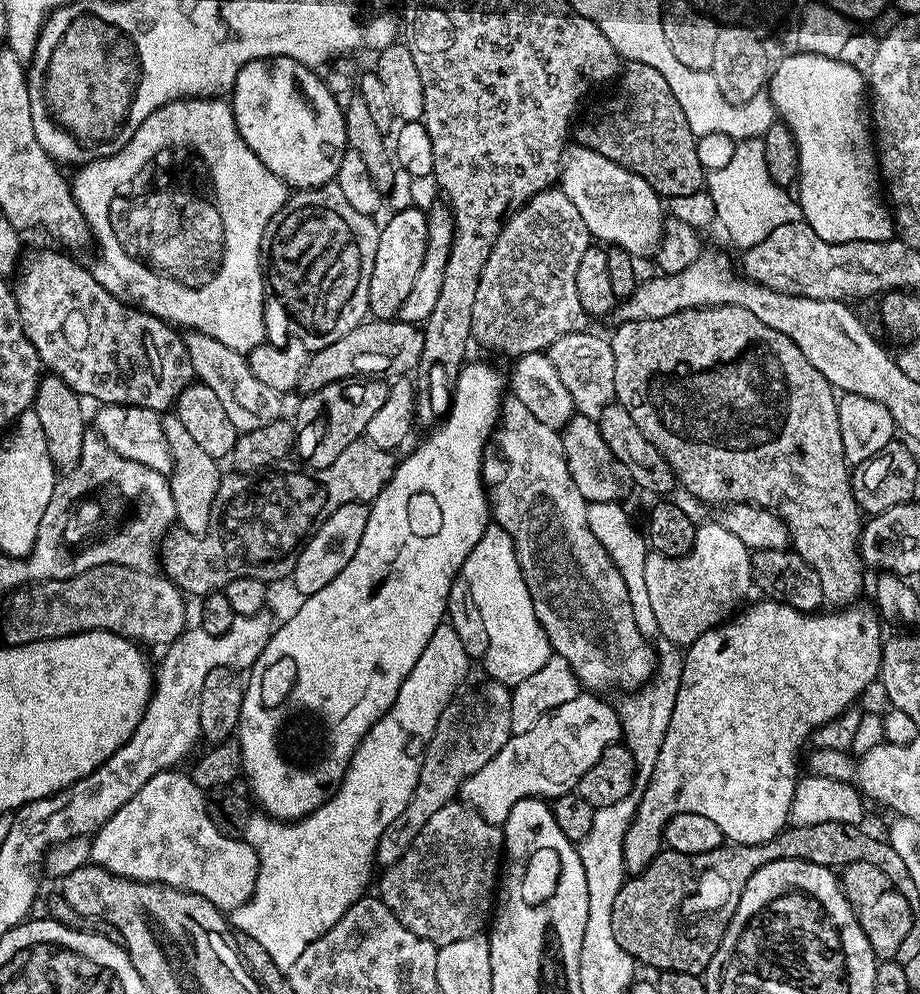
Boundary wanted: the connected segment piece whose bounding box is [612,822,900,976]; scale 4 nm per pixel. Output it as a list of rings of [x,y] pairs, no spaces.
[[[818,822],[817,825],[798,825],[785,827],[770,842],[761,844],[733,844],[725,843],[719,848],[710,850],[706,854],[682,854],[671,850],[662,850],[644,871],[629,875],[624,881],[622,890],[618,890],[618,898],[614,898],[612,907],[613,934],[626,950],[626,954],[641,965],[649,964],[655,970],[671,970],[700,976],[710,966],[710,958],[718,950],[734,914],[738,910],[738,902],[742,898],[742,890],[746,890],[746,882],[754,878],[762,866],[775,860],[805,860],[821,864],[827,868],[843,866],[855,860],[870,860],[885,862],[884,860],[900,860],[898,850],[889,844],[887,839],[871,836],[859,824],[846,822]]]

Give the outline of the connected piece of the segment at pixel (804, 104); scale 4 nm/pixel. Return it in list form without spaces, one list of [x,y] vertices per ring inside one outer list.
[[[793,51],[793,56],[788,56],[780,65],[773,67],[770,72],[770,79],[766,85],[768,97],[772,100],[772,105],[776,108],[777,117],[791,130],[792,136],[796,139],[796,149],[800,151],[800,174],[798,177],[798,201],[803,212],[803,221],[809,224],[826,242],[841,244],[842,242],[854,242],[855,240],[869,240],[878,242],[879,240],[891,240],[897,235],[894,213],[886,199],[885,189],[882,187],[882,177],[880,174],[880,162],[878,159],[878,145],[874,139],[874,125],[866,111],[866,76],[858,68],[848,65],[835,56],[819,56],[816,52]]]

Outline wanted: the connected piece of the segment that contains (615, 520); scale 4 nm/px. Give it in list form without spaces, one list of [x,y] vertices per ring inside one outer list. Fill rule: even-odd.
[[[598,502],[589,504],[586,522],[590,522],[590,530],[594,530],[594,538],[602,542],[606,554],[618,566],[622,578],[626,582],[626,590],[630,594],[630,606],[634,610],[634,620],[638,622],[638,630],[646,637],[652,638],[660,631],[658,622],[654,618],[654,610],[650,606],[650,593],[646,591],[646,558],[650,551],[650,545],[645,533],[640,532],[632,525],[628,512],[623,503]]]

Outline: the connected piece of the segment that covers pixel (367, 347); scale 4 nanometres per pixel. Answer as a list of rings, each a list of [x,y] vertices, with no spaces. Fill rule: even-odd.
[[[398,318],[390,320],[365,319],[350,334],[342,334],[338,342],[330,342],[330,346],[315,349],[309,355],[300,374],[298,388],[307,394],[314,390],[322,390],[330,382],[350,380],[354,376],[383,377],[383,372],[389,372],[389,377],[400,378],[411,373],[422,358],[423,331],[415,324],[407,324]]]

